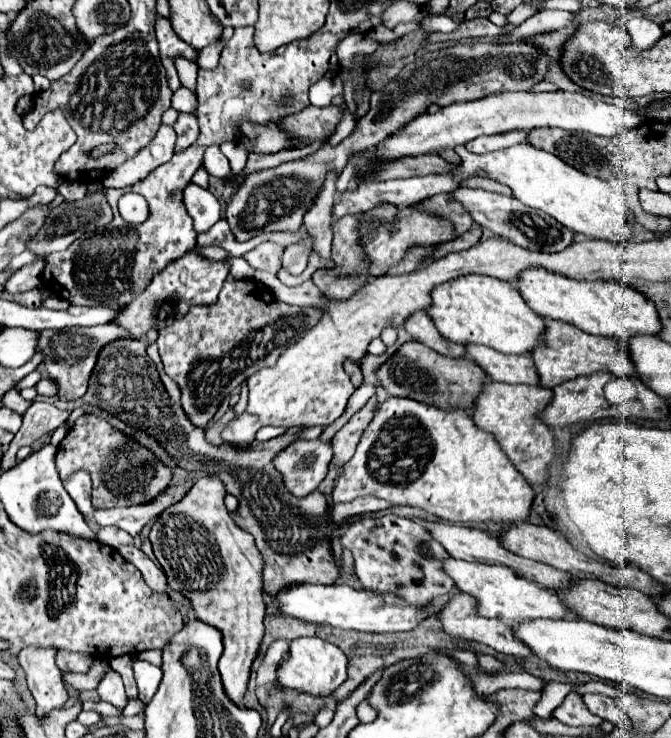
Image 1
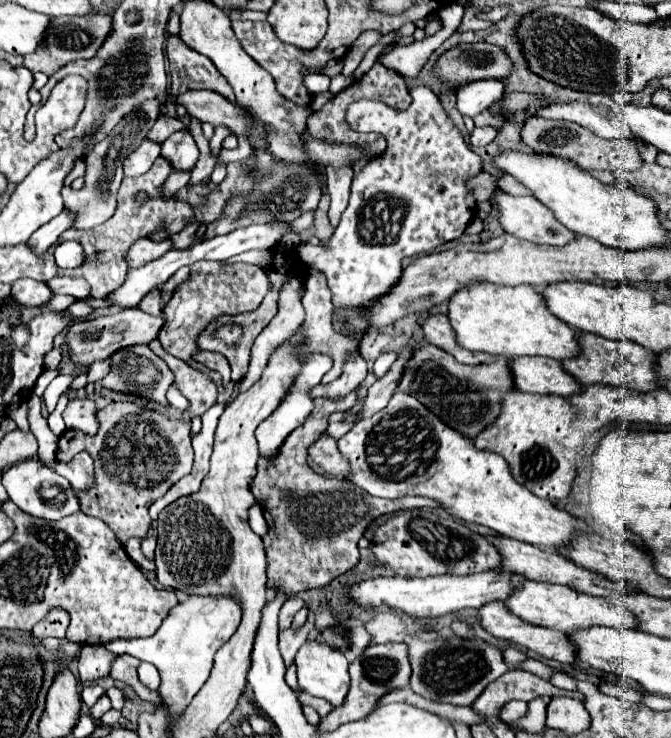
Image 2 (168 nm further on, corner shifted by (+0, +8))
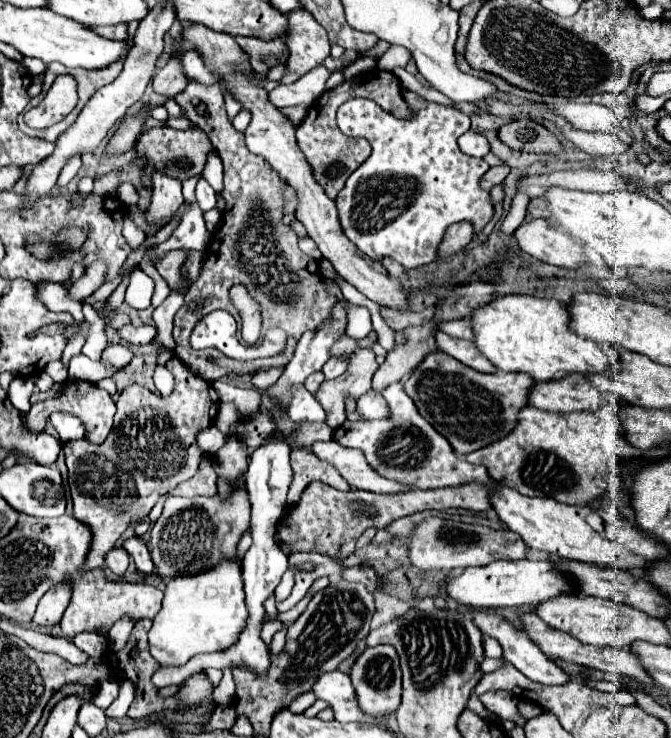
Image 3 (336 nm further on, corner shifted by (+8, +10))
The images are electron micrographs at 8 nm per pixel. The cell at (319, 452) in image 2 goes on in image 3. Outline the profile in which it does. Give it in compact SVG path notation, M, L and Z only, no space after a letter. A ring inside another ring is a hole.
M315 442L311 446L311 452L319 458L329 462L343 474L343 478L353 486L369 492L379 492L379 494L395 494L395 492L405 492L405 488L393 480L387 480L373 472L373 468L365 462L361 450L349 450L341 448L337 442Z

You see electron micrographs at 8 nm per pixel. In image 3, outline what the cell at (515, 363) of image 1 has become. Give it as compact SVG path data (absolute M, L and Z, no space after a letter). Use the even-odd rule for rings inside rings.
M567 374L557 382L535 382L529 390L529 404L551 412L595 412L601 406L619 402L617 394L601 394L583 374Z

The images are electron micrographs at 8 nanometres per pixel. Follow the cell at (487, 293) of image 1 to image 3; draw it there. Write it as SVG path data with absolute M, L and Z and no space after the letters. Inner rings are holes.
M505 294L475 308L469 316L477 350L503 372L527 372L533 380L557 380L569 372L607 372L615 370L609 356L591 340L569 330L567 308L535 294Z

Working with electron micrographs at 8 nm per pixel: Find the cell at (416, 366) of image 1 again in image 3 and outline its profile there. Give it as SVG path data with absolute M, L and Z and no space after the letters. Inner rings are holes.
M431 352L403 382L405 392L415 402L421 416L439 430L459 456L479 450L507 434L515 422L517 412L527 406L527 394L533 378L521 372L495 370L493 374L477 372L445 352Z

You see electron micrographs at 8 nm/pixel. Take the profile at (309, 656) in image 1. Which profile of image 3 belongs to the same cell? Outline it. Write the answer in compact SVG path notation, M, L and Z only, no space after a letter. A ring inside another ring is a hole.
M341 670L321 674L321 678L317 678L317 682L313 684L311 692L315 694L315 698L329 702L335 712L335 720L339 722L373 722L373 716L359 710L349 674Z

